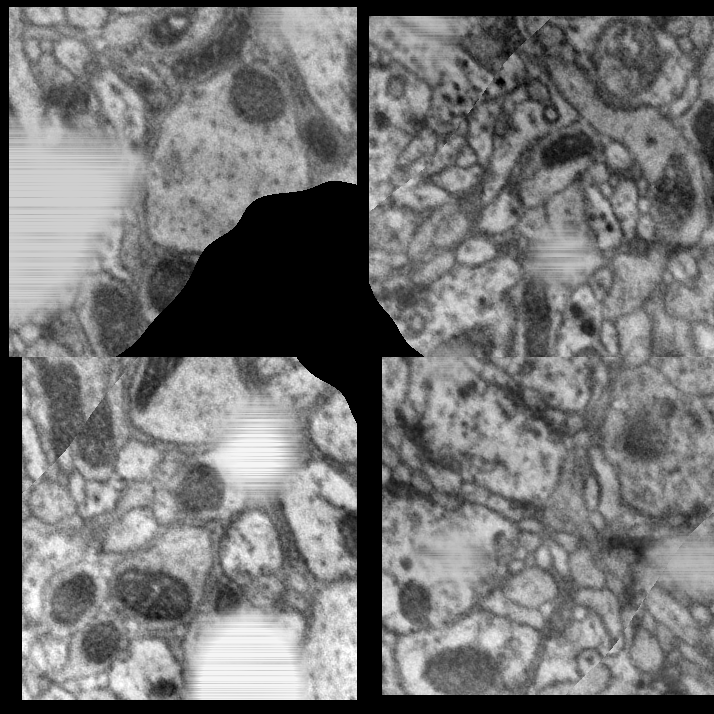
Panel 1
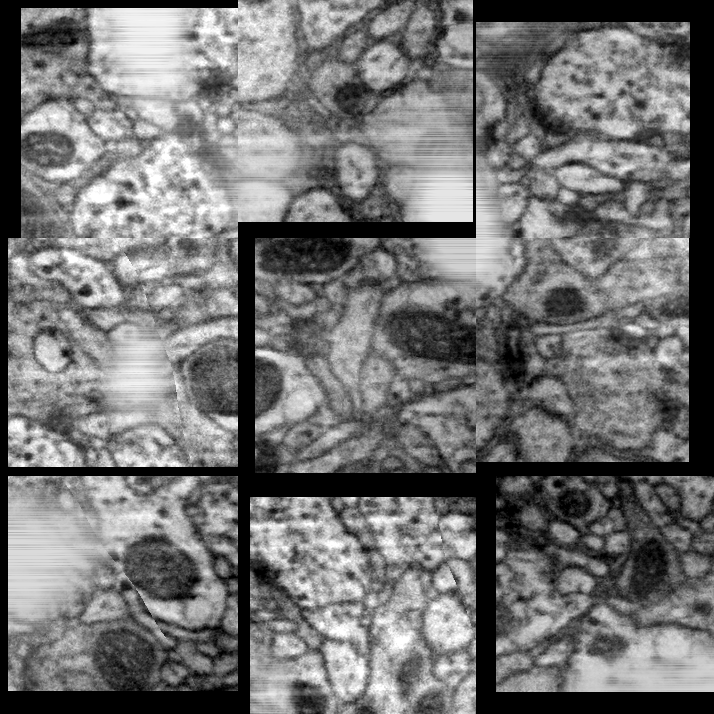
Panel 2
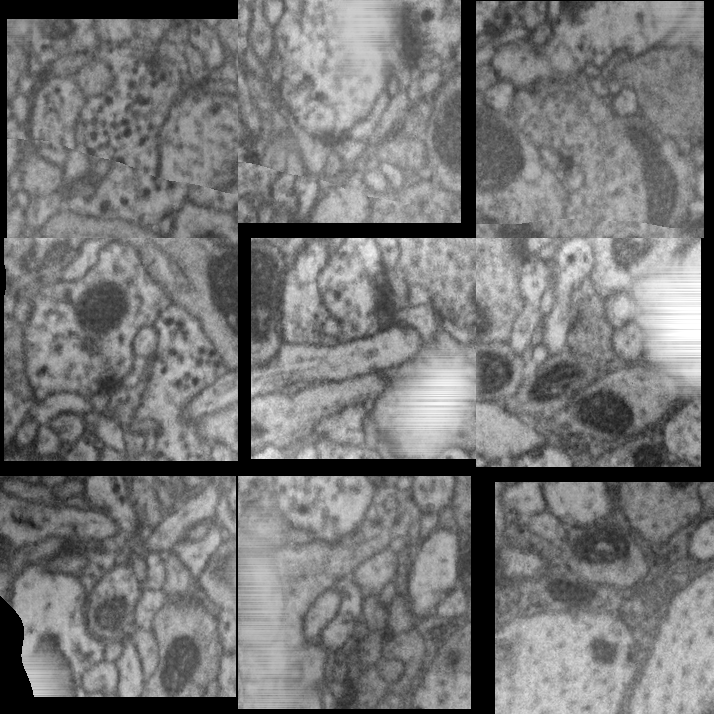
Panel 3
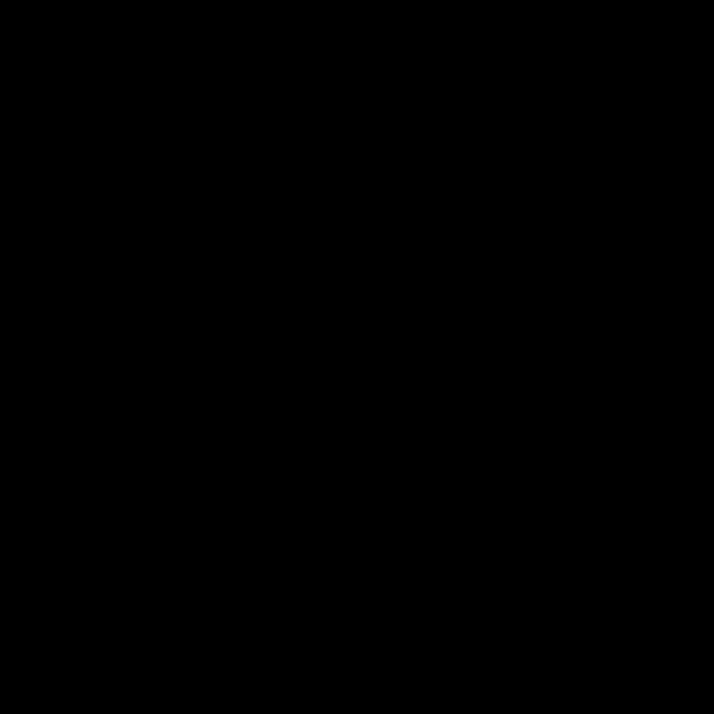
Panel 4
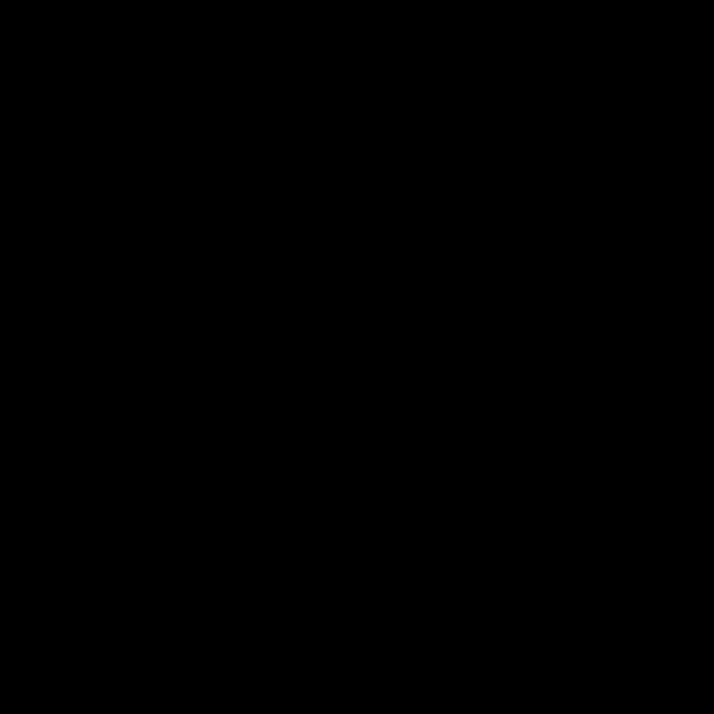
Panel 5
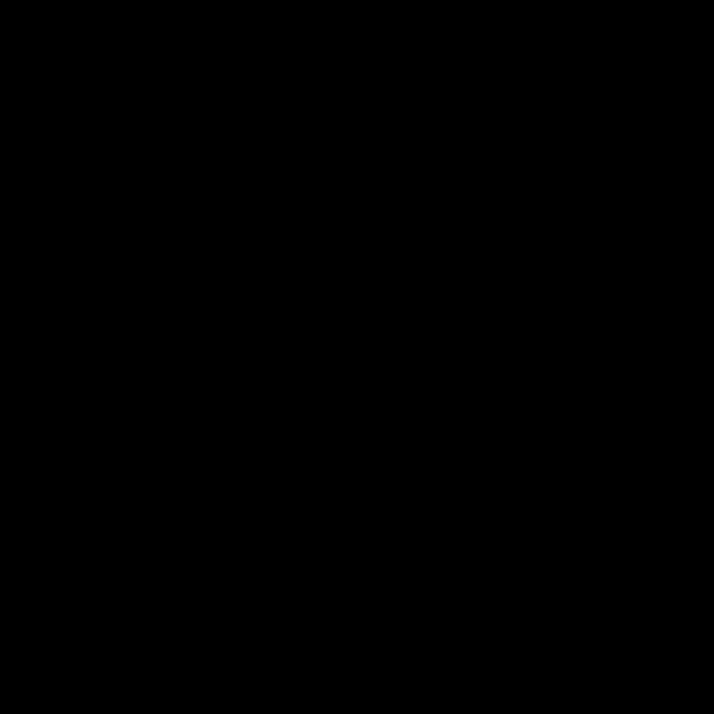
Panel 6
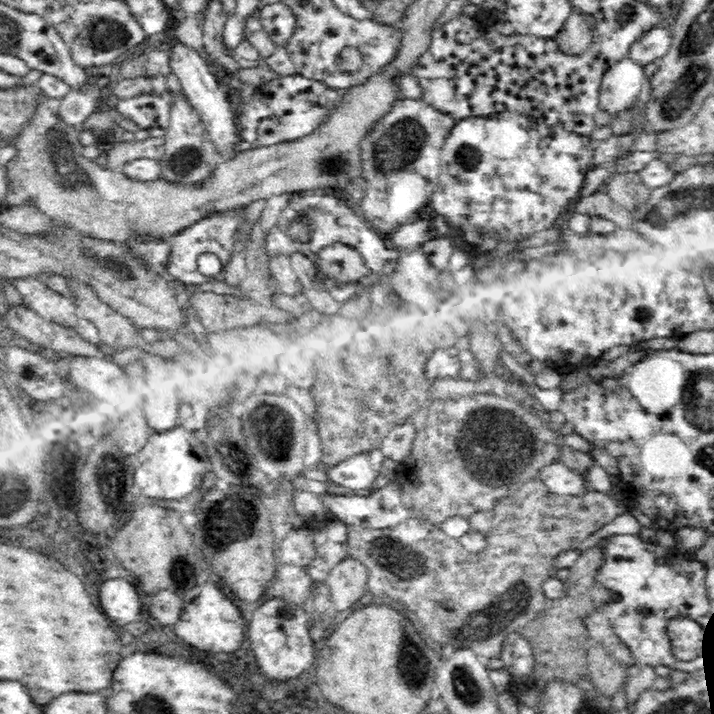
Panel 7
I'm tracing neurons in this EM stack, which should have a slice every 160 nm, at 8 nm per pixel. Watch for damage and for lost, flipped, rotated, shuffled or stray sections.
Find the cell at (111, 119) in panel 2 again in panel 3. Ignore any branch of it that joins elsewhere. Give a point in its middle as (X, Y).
(433, 484)

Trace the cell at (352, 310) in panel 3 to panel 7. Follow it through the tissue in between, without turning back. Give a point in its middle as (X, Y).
(345, 263)

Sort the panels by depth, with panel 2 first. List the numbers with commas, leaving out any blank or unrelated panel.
2, 3, 7, 1

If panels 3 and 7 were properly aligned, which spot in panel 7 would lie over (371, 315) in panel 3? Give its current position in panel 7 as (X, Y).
(299, 285)

